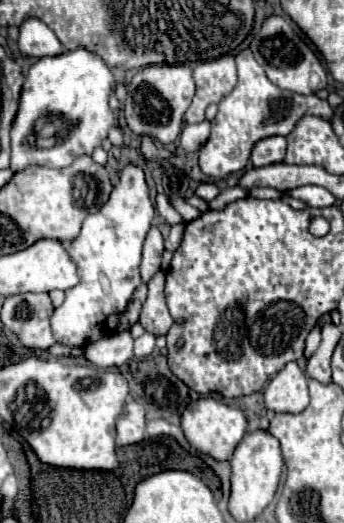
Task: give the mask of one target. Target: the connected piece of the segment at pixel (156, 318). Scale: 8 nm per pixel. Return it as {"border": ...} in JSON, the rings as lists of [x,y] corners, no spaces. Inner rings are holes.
{"border":[[[157,272],[151,280],[149,280],[149,296],[143,304],[141,316],[139,316],[139,324],[159,336],[159,334],[167,334],[169,326],[171,326],[171,316],[165,304],[165,296],[163,296],[163,284],[165,284],[165,272]]]}

